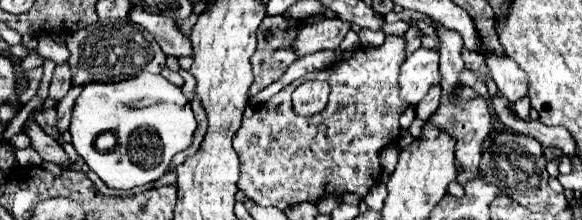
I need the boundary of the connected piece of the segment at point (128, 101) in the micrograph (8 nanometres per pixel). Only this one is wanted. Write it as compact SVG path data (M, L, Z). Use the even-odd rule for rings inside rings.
M141 74L113 84L85 84L73 104L69 132L73 148L89 170L93 170L109 188L131 190L159 180L171 158L191 144L195 128L195 114L181 88L167 82L163 76ZM139 130L155 132L161 138L161 144L139 144ZM101 132L115 134L117 144L111 152L95 150L93 142Z

